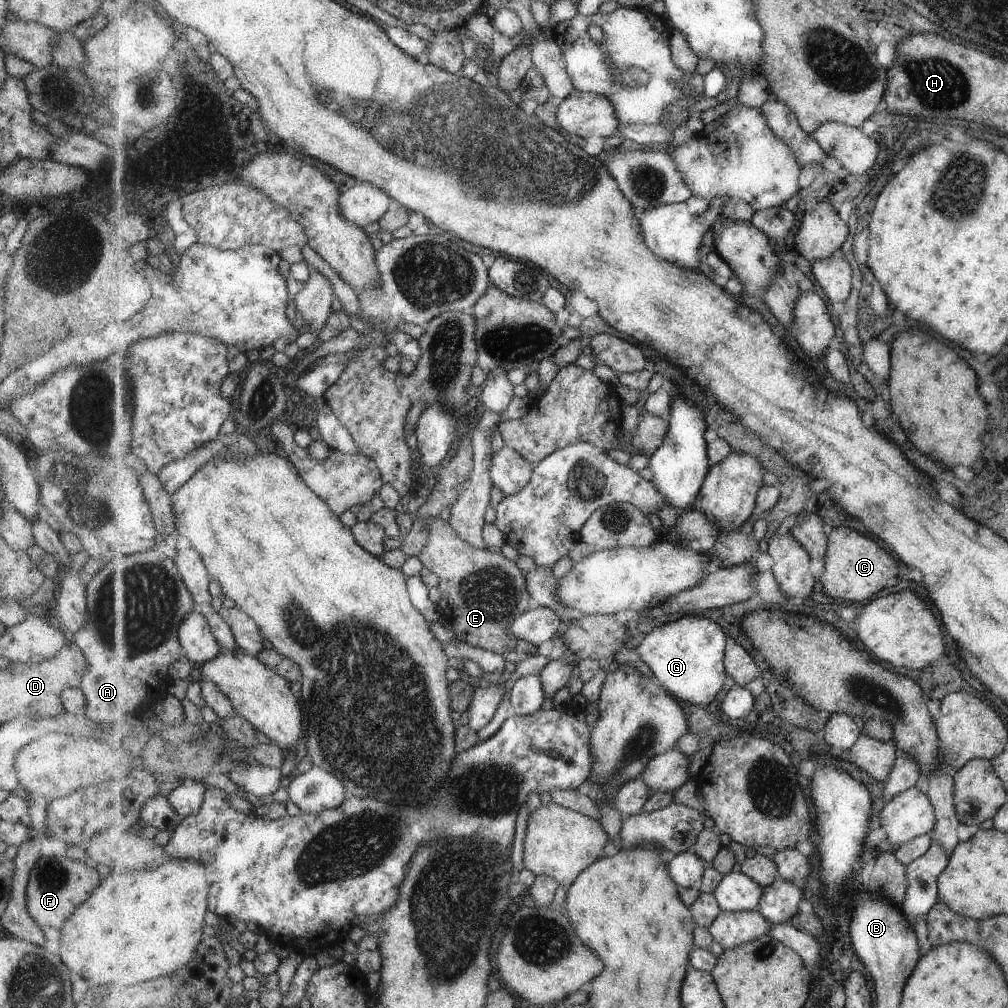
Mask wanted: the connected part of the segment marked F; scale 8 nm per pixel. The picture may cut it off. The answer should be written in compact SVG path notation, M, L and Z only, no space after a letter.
M39 856L27 876L25 912L41 930L45 927L59 930L75 908L91 895L91 890L99 884L102 875L103 871L89 862L61 856Z

